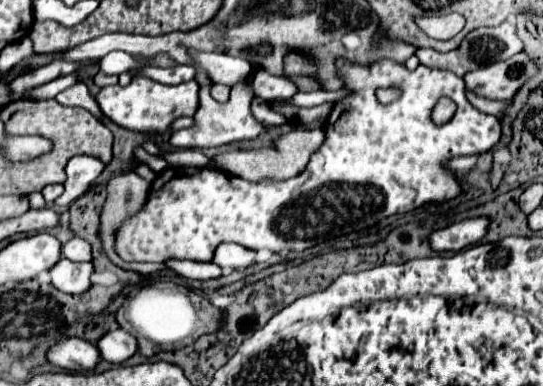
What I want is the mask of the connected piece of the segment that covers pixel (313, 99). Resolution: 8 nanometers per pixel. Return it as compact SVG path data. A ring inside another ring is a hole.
M339 89L339 91L311 91L311 93L297 93L293 95L293 99L289 99L293 105L297 107L315 107L315 105L321 105L325 101L329 103L337 103L341 101L343 97L347 97L349 91L347 89Z

